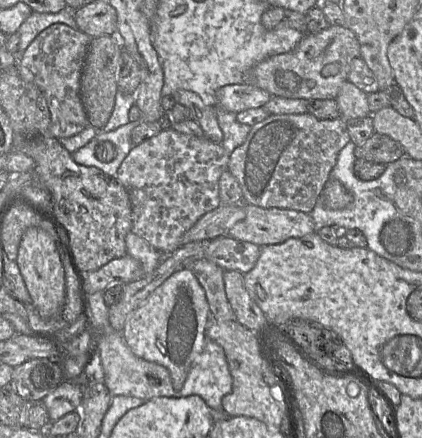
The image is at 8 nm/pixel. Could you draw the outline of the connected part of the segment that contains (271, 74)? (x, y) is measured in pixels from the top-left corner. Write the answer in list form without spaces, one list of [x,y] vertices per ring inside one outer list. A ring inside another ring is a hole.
[[[329,25],[318,33],[306,33],[291,51],[267,57],[250,71],[250,83],[270,93],[292,99],[335,99],[341,85],[348,80],[350,63],[360,57],[360,44],[356,34],[346,26]],[[332,62],[339,62],[341,68],[333,76],[322,75],[323,68]]]

